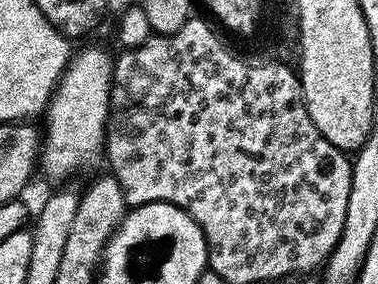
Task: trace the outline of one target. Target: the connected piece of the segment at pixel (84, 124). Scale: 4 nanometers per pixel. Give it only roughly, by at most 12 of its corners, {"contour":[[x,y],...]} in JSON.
{"contour":[[73,56],[44,112],[40,171],[104,155],[115,60]]}

